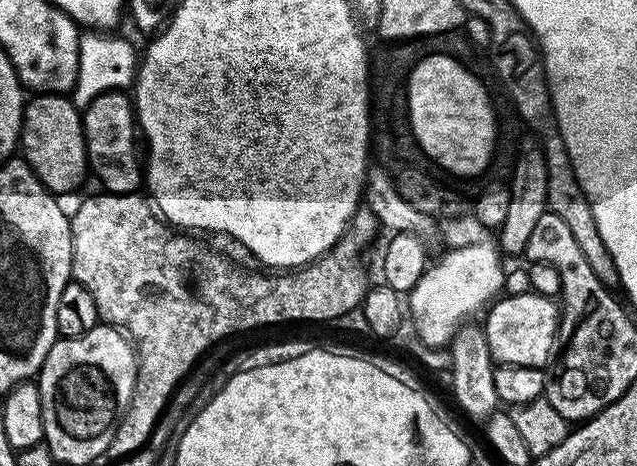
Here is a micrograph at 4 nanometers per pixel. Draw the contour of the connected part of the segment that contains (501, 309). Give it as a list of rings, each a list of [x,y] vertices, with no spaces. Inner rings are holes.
[[[533,291],[526,293],[514,293],[511,297],[502,295],[489,306],[485,314],[486,323],[484,330],[491,349],[493,360],[499,365],[520,365],[522,367],[536,367],[546,369],[551,364],[552,354],[556,349],[558,340],[558,318],[560,316],[560,305],[555,298],[545,297]]]

